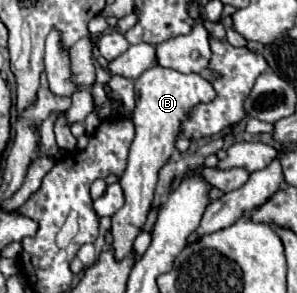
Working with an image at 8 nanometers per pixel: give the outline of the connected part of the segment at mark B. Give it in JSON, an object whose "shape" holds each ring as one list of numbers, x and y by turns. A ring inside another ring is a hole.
{"shape":[[153,66,139,76,139,80,135,82,135,94,137,94,137,100,135,100,137,106,131,114,131,120,135,124,135,138,129,148,127,168,121,176,125,204,111,218,115,260,123,260,131,252,135,238,143,230,141,226,131,222,147,222,147,214,153,206,157,174,175,150,175,140,181,134,183,120,187,120,187,116,191,114,191,108,195,108,201,102,211,102,217,96,211,80,203,78,201,74,195,74,195,72,181,74,177,70,169,70,161,66]]}

